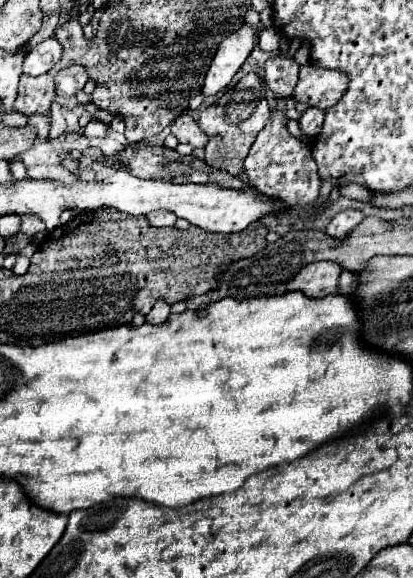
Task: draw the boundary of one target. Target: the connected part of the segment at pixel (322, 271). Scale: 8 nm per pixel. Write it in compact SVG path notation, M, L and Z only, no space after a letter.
M322 260L322 262L312 262L304 266L296 278L288 282L288 290L302 290L304 294L312 298L322 298L324 294L334 294L338 290L338 280L340 280L340 264Z

